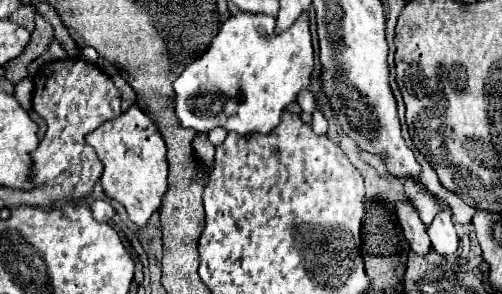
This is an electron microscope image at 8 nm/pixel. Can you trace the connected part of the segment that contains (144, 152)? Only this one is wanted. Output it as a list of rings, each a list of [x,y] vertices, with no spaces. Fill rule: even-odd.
[[[132,105],[118,119],[106,121],[100,125],[100,129],[90,133],[86,143],[94,147],[98,159],[104,163],[104,173],[100,177],[104,193],[126,207],[132,223],[146,225],[150,215],[160,207],[168,189],[166,145],[156,129],[156,123],[136,105]]]

